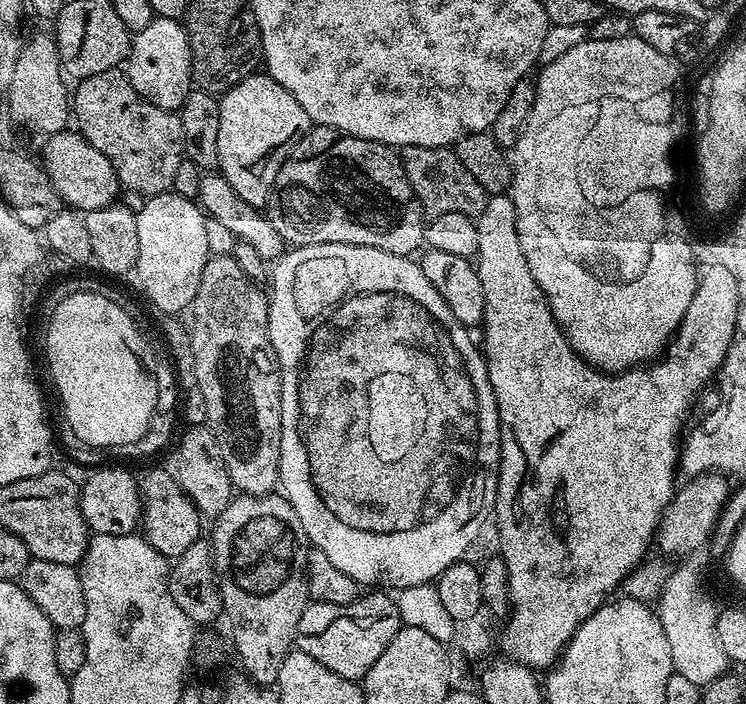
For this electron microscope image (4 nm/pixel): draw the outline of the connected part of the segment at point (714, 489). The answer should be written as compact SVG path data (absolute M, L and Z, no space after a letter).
M714 472L693 476L684 483L673 492L672 501L666 506L654 537L655 547L660 547L668 556L684 556L687 552L698 551L700 547L703 549L712 539L716 521L730 495L729 481Z

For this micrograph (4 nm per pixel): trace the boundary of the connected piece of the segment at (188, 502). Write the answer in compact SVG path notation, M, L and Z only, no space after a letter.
M152 468L138 480L140 486L140 507L142 509L142 535L144 540L158 550L158 554L175 558L186 554L189 546L201 539L202 517L194 502L182 490L175 475L164 468Z

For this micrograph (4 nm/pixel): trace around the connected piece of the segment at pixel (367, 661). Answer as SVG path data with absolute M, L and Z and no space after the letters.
M380 590L373 593L373 596L361 595L359 600L346 606L309 603L302 618L298 618L295 647L310 654L314 662L322 662L326 670L334 670L334 674L347 680L363 681L370 666L378 662L382 650L394 642L402 627L395 599Z

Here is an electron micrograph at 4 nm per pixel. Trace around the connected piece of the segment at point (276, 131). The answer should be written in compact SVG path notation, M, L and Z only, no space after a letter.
M253 74L238 82L228 92L219 97L220 121L218 122L218 158L220 175L234 186L238 198L242 202L250 202L250 206L263 209L267 205L272 193L272 180L278 174L282 162L287 158L292 147L307 134L310 121L306 110L298 106L298 98L286 90L273 76L267 74Z

